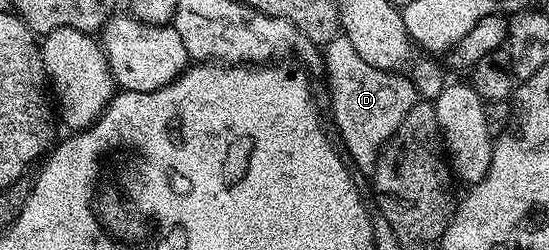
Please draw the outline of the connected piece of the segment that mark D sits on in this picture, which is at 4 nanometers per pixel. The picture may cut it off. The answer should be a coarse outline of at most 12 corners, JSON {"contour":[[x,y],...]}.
{"contour":[[341,33],[324,46],[333,121],[367,177],[419,94]]}

